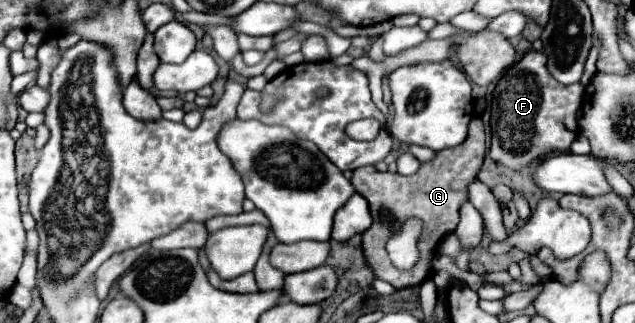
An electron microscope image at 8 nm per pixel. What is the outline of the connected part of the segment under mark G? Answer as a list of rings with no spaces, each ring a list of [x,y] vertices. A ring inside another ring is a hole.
[[[473,117],[469,123],[467,139],[457,147],[439,151],[437,157],[429,163],[423,163],[415,175],[403,177],[399,173],[395,173],[395,175],[393,173],[379,173],[371,165],[359,167],[357,171],[353,171],[351,183],[353,183],[355,191],[369,201],[369,211],[373,217],[373,225],[363,233],[361,245],[363,245],[365,261],[377,279],[391,283],[395,289],[405,289],[405,287],[417,287],[421,281],[425,281],[429,277],[429,273],[425,271],[421,261],[411,271],[399,271],[397,267],[393,267],[389,263],[389,257],[385,251],[387,239],[401,229],[401,223],[405,223],[405,219],[411,219],[411,217],[421,219],[423,233],[419,239],[419,243],[421,243],[419,251],[423,251],[425,259],[429,257],[429,263],[431,263],[431,255],[437,249],[437,243],[445,235],[453,233],[460,222],[459,210],[465,201],[469,201],[469,185],[477,179],[477,175],[481,171],[485,147],[487,145],[485,145],[483,121],[479,117]],[[423,237],[429,237],[429,241],[423,243]]]

